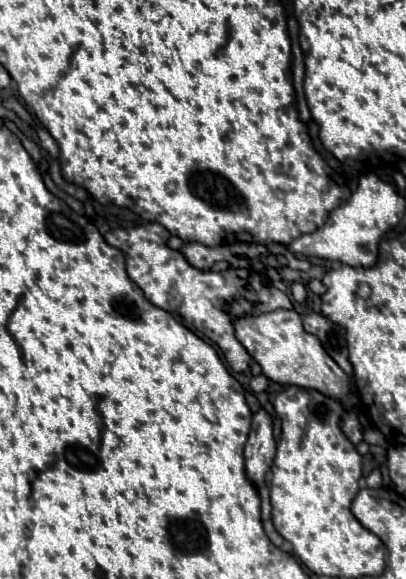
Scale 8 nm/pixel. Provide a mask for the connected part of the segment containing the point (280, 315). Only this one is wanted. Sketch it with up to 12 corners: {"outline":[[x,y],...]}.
{"outline":[[227,303],[235,337],[271,381],[355,407],[343,369],[295,309]]}

